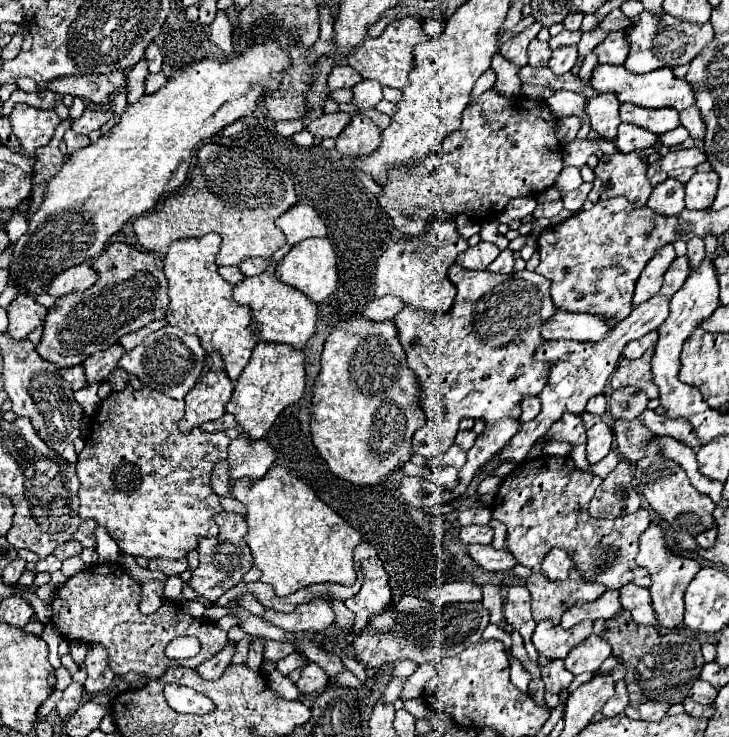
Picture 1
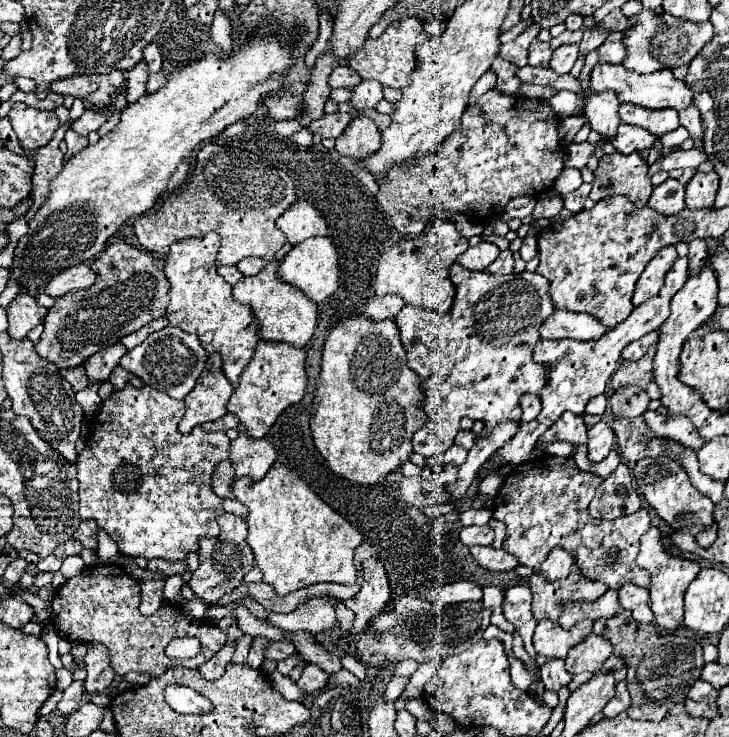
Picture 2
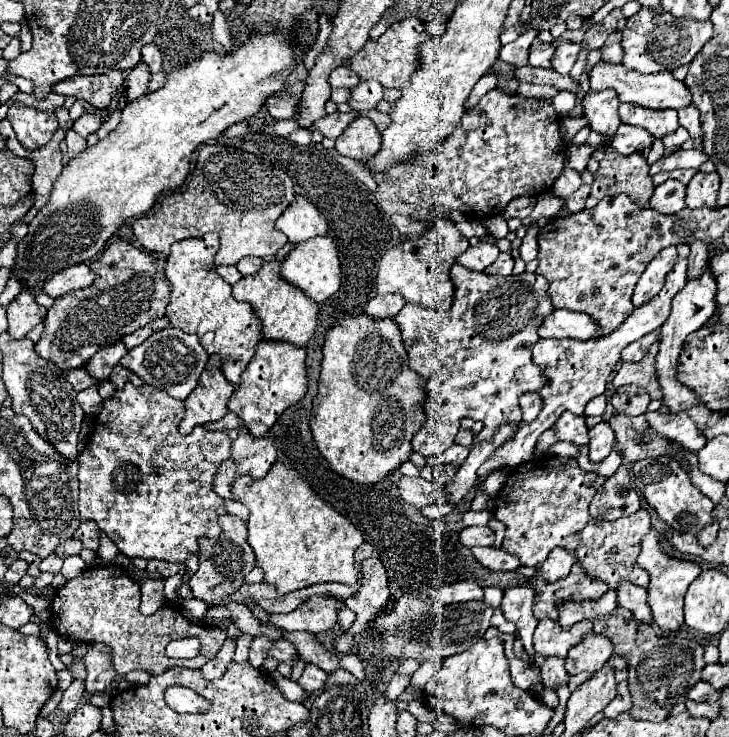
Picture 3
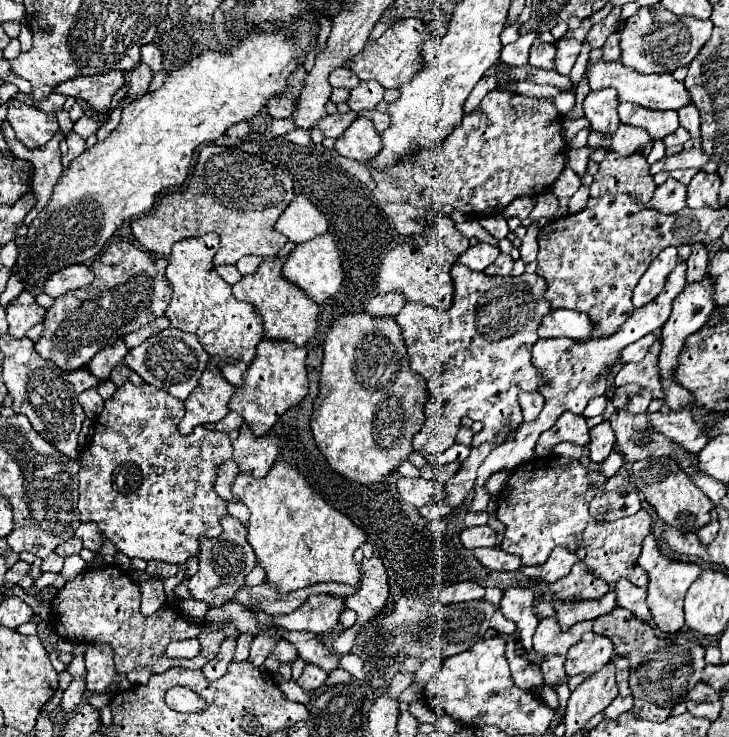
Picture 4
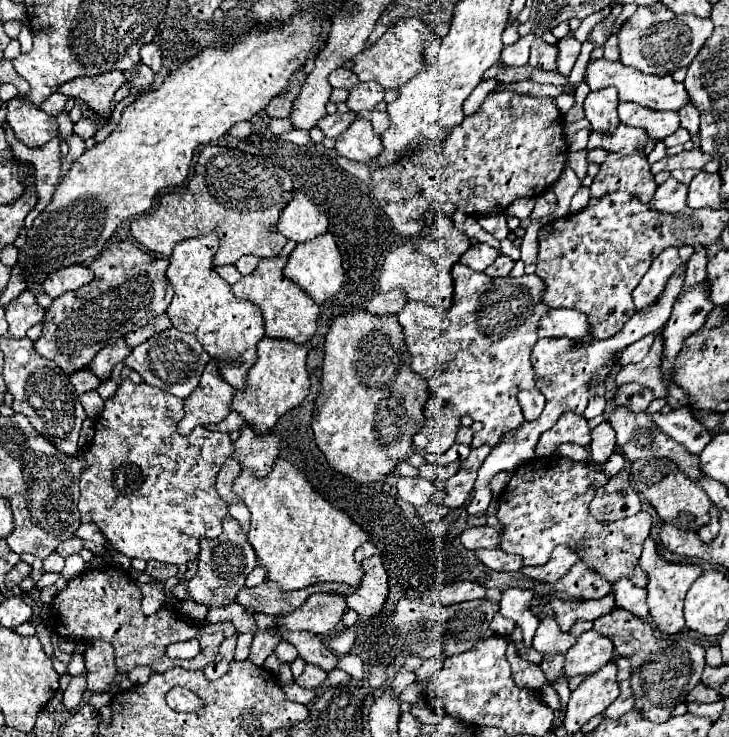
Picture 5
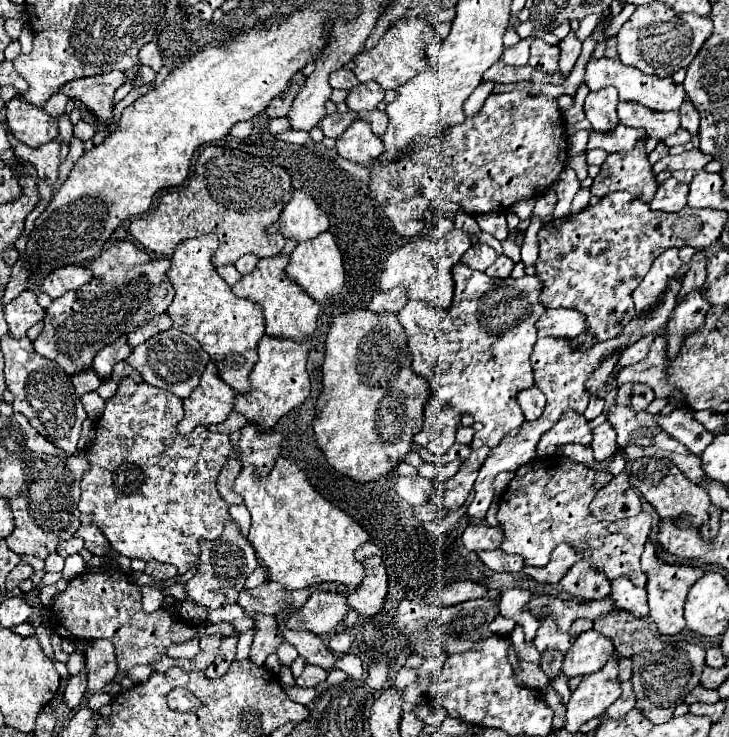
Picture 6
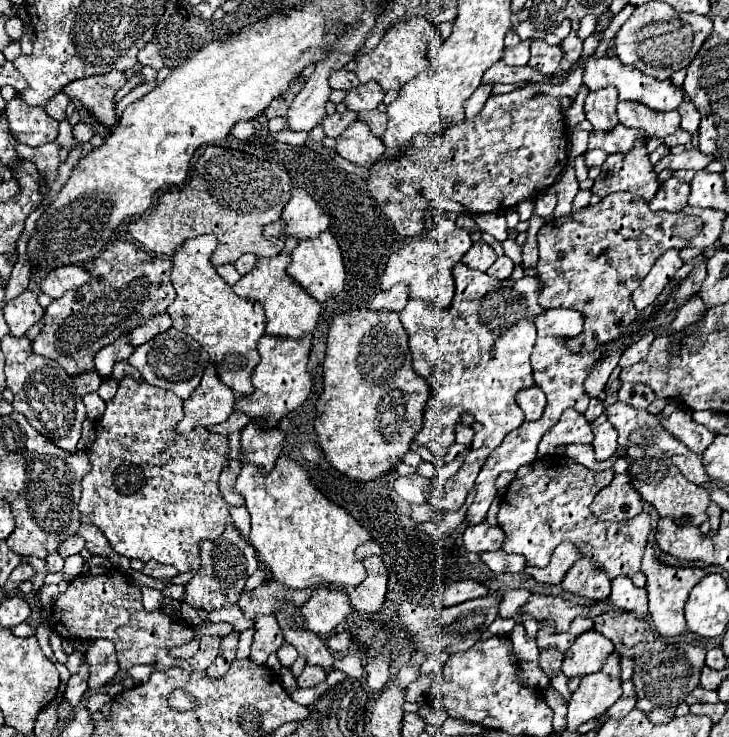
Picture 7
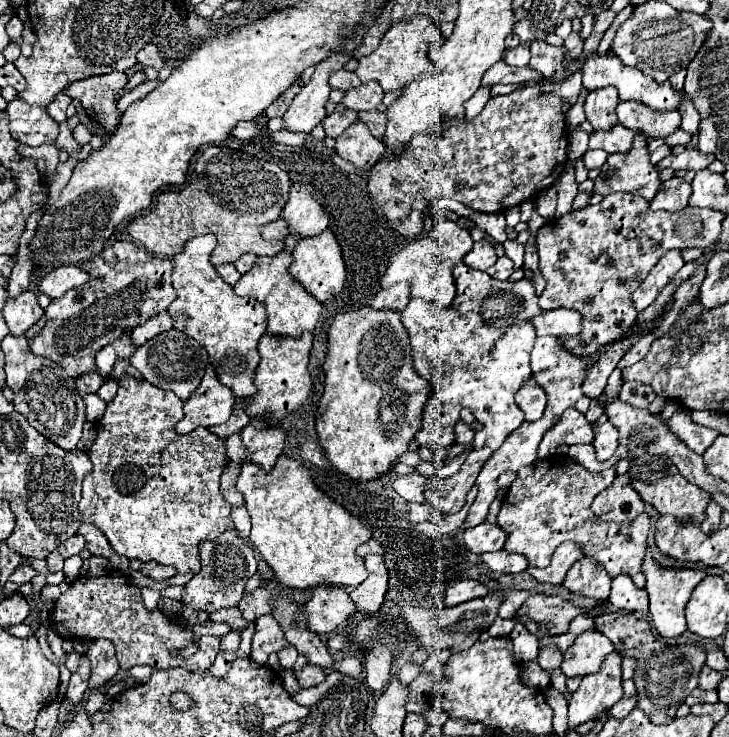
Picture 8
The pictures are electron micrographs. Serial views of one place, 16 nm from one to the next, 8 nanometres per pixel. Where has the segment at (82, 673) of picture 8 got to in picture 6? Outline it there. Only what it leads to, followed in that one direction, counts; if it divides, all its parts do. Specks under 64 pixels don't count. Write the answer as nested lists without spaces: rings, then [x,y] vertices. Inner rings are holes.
[[[86,670],[78,676],[72,676],[66,690],[64,690],[64,704],[68,708],[76,708],[82,702],[82,696],[86,692]]]

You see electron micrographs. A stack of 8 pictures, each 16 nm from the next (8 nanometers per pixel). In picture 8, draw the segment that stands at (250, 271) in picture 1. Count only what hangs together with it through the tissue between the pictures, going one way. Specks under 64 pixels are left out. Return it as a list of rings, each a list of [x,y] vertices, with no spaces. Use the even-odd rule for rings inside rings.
[[[244,254],[244,256],[240,256],[240,258],[234,262],[234,266],[236,266],[236,270],[238,270],[240,274],[246,274],[246,272],[254,266],[254,262],[256,262],[256,256],[254,256],[254,254]]]

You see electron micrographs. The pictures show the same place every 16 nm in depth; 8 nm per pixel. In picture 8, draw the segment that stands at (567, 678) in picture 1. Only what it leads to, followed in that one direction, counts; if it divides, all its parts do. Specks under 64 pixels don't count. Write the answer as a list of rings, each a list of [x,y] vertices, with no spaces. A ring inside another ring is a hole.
[[[552,646],[542,648],[540,656],[538,656],[538,664],[542,666],[542,670],[546,670],[548,674],[552,674],[562,664],[562,652],[558,648],[552,648]]]

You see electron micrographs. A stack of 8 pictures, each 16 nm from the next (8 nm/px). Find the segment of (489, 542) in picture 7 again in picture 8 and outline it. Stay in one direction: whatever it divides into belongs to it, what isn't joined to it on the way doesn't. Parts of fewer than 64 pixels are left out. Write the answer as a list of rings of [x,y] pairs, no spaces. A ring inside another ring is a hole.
[[[482,522],[474,528],[464,530],[464,544],[470,552],[474,554],[484,554],[484,552],[496,552],[504,546],[506,532],[502,532],[500,526]]]

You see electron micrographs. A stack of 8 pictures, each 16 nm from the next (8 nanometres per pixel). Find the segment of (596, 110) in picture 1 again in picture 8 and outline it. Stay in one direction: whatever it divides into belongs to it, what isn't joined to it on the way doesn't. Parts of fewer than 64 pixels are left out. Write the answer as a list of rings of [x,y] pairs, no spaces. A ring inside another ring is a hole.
[[[612,86],[594,90],[586,96],[584,112],[586,120],[594,126],[594,130],[610,130],[612,126],[618,124],[616,104],[618,104],[618,92]]]

